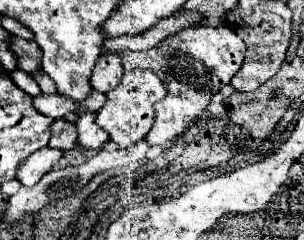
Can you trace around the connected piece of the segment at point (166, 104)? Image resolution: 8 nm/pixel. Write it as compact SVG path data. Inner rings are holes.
M227 25L197 27L197 29L185 29L177 35L171 35L149 51L141 51L141 53L127 51L121 53L121 57L125 61L127 71L135 67L151 69L169 87L169 95L155 105L155 125L145 137L145 141L151 147L155 147L155 145L165 145L177 139L179 135L183 135L187 127L193 123L193 119L205 111L209 99L223 85L231 83L233 75L237 75L245 59L245 43Z

